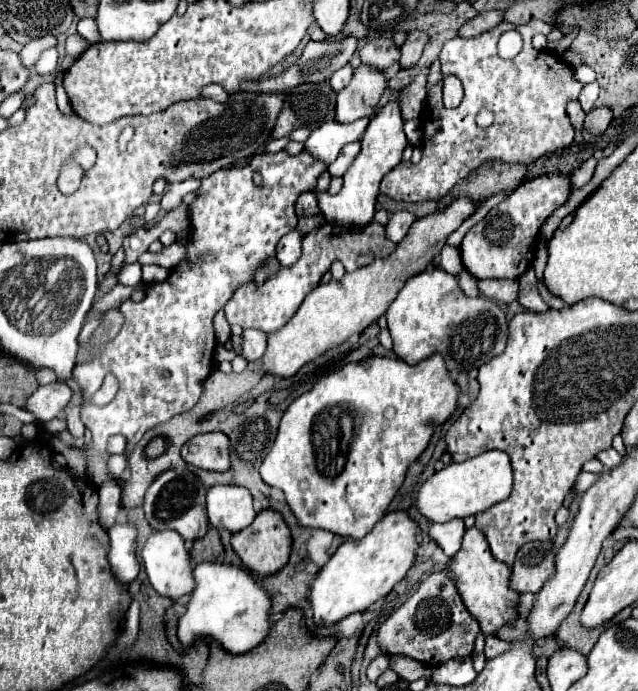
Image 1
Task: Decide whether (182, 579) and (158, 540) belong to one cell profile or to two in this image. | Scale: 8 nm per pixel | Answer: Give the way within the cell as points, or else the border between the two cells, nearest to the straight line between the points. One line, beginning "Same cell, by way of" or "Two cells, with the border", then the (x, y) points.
Same cell, by way of (170, 563)

